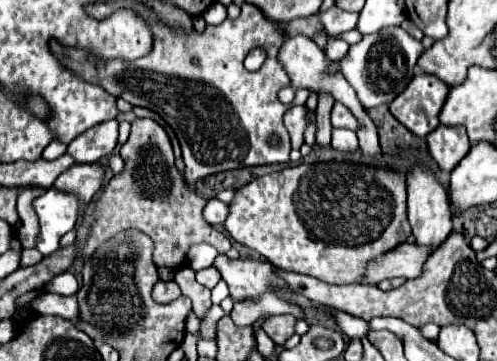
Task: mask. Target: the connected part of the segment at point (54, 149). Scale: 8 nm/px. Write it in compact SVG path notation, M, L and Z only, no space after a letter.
M58 140L52 141L43 151L42 158L46 160L54 160L58 158L58 156L62 156L64 152L66 152L66 144L60 144Z

